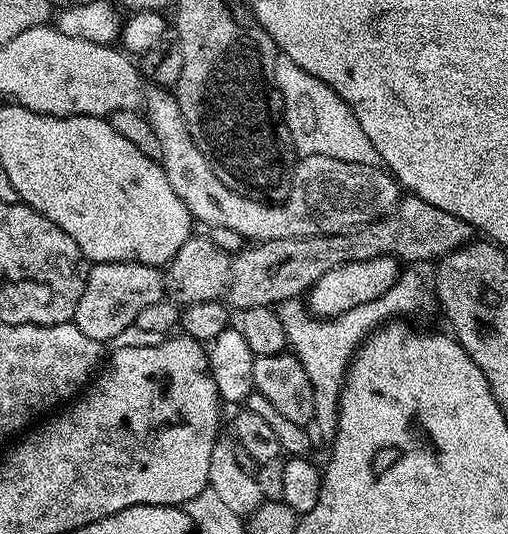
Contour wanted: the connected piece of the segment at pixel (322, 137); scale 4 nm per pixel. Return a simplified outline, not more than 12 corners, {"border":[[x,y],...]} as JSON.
{"border":[[290,56],[276,89],[299,157],[381,165],[352,109]]}

